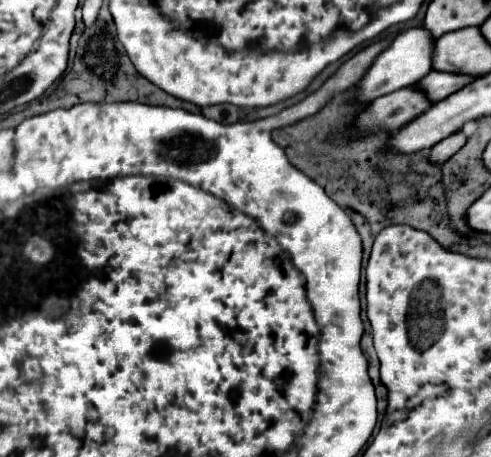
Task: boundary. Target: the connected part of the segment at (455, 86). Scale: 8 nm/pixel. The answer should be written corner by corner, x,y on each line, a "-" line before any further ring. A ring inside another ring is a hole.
432,70
432,72
426,74
420,82
416,82
416,88
418,88
420,92
424,92
424,94
428,96
428,100
432,100
432,104
434,104
434,102
440,102
440,100
448,98
450,94
458,92
458,90
464,88
464,84
468,84
470,80
474,80
474,78
470,78
470,76
460,76
460,74
448,74
448,72
436,72
436,70

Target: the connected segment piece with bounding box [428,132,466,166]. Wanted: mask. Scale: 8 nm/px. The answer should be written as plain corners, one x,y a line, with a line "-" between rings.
456,132
452,136
448,136
446,140
438,142
432,150
430,150
430,156
428,160
432,160
432,164
444,164
456,150
460,150
462,146
466,144
466,136
462,132

